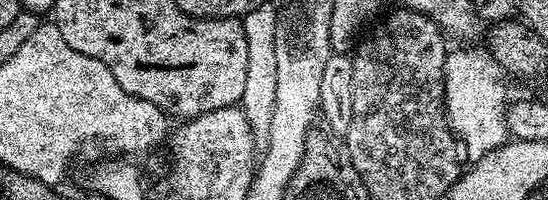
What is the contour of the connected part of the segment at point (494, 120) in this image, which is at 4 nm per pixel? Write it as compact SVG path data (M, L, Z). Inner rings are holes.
M488 49L457 50L445 59L445 93L443 101L449 129L461 140L470 159L482 158L505 145L510 137L505 123L505 69L489 54Z

